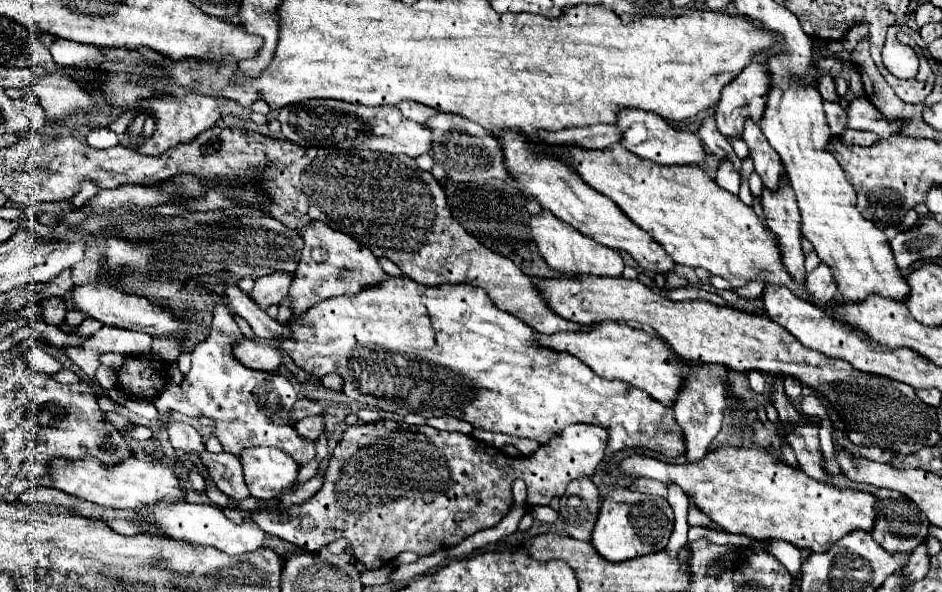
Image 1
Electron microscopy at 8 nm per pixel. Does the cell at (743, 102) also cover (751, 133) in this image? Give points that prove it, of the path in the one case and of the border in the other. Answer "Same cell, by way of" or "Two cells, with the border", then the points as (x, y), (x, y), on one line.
Two cells, with the border (741, 137), (741, 133), (744, 131), (744, 124), (747, 119), (752, 119), (754, 120), (754, 122), (759, 123)

